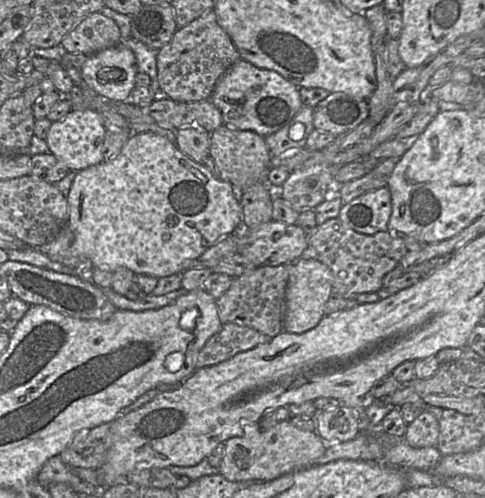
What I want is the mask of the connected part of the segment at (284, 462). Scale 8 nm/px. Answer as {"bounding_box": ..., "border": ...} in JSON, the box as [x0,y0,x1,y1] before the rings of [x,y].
{"bounding_box":[218,420,326,482],"border":[[[284,420],[268,429],[252,424],[241,437],[232,437],[224,442],[224,455],[218,468],[219,474],[232,482],[267,482],[283,475],[310,466],[324,454],[326,442],[316,431],[305,431]]]}

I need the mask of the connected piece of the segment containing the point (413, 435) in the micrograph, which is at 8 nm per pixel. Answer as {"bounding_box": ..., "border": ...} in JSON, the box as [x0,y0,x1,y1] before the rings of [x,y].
{"bounding_box":[403,411,438,448],"border":[[[422,411],[407,425],[403,440],[413,448],[436,447],[438,437],[436,417],[428,411]]]}

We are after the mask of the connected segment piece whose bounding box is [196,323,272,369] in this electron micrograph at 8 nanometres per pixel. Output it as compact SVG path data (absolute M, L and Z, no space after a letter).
M234 323L223 324L221 330L212 336L199 352L196 361L196 369L219 364L232 358L240 352L245 352L255 348L258 345L268 343L271 339L272 338L269 336L246 326L241 326Z

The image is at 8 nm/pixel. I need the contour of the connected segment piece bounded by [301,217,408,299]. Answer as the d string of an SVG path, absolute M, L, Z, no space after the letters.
M339 217L331 218L317 225L307 234L307 247L301 254L303 259L315 259L327 265L333 274L333 291L338 292L344 299L355 294L379 292L382 289L384 276L395 268L408 252L400 236L392 236L389 231L379 231L373 235L362 234L345 226Z

